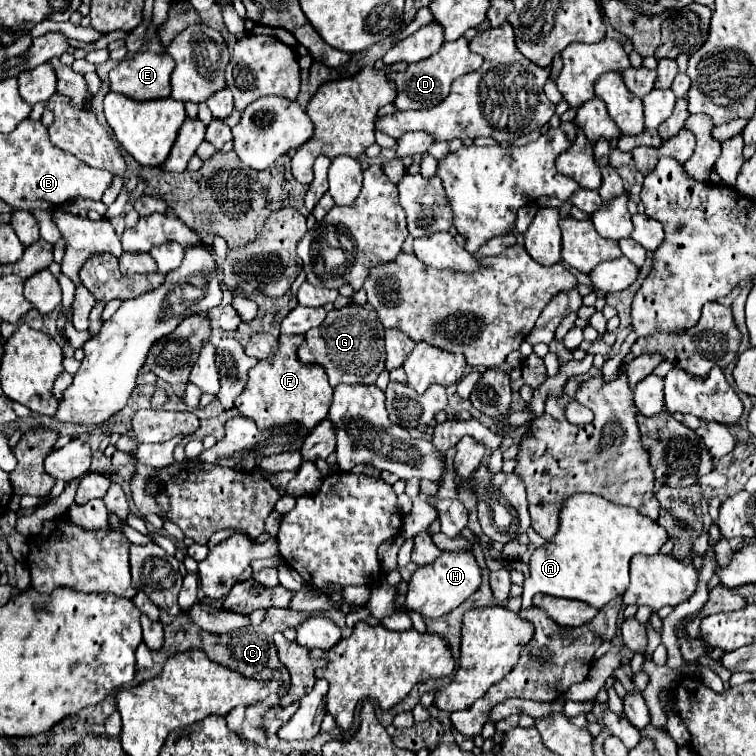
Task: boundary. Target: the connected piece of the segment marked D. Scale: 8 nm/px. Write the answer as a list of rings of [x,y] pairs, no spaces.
[[[464,37],[456,39],[456,41],[448,41],[442,45],[442,49],[418,63],[408,65],[406,71],[402,73],[392,73],[394,83],[398,87],[398,95],[394,101],[394,107],[400,111],[408,111],[408,109],[430,109],[434,105],[438,105],[440,101],[444,101],[450,93],[450,85],[464,73],[476,71],[482,65],[482,57],[472,53],[468,49],[468,41]]]

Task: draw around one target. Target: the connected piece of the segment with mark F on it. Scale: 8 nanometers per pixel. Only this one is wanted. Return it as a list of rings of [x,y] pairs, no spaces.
[[[280,335],[278,337],[278,351],[258,361],[254,369],[248,371],[248,383],[246,389],[236,399],[236,409],[248,417],[254,419],[260,429],[270,427],[294,427],[304,425],[312,429],[322,419],[326,419],[330,401],[332,401],[332,387],[328,383],[328,375],[324,369],[318,369],[318,365],[304,365],[296,357],[296,349],[300,347],[304,335]]]

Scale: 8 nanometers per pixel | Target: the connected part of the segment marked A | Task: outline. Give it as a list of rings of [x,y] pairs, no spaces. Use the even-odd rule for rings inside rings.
[[[574,493],[560,509],[558,533],[534,549],[530,557],[530,575],[522,585],[522,607],[530,607],[536,593],[546,593],[588,601],[588,605],[602,609],[602,587],[628,583],[628,563],[632,555],[654,555],[666,539],[668,533],[636,509],[616,505],[594,493]]]

